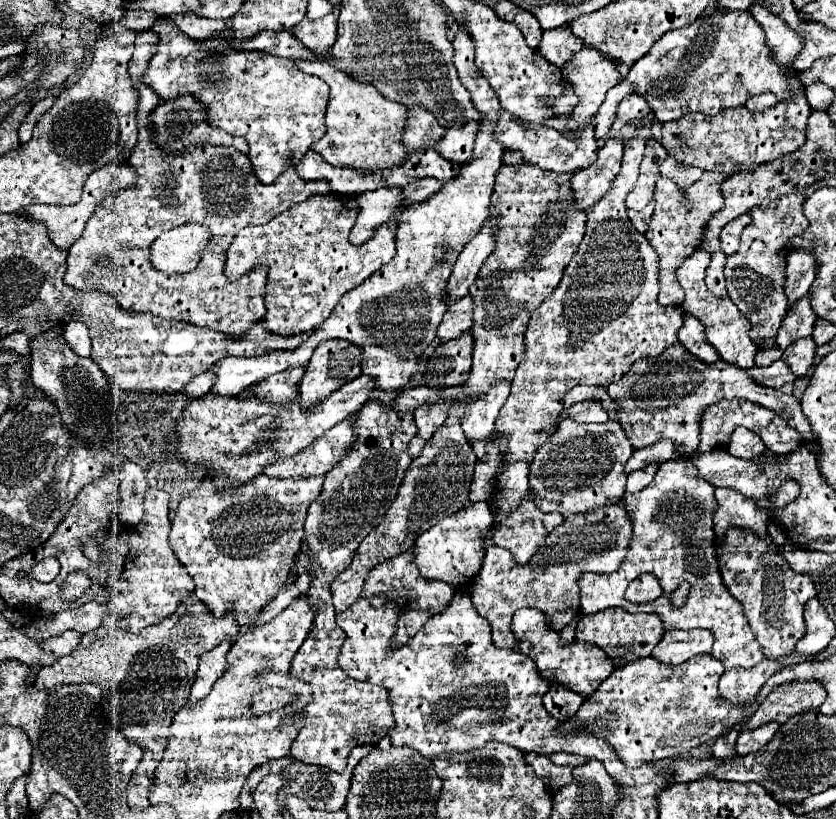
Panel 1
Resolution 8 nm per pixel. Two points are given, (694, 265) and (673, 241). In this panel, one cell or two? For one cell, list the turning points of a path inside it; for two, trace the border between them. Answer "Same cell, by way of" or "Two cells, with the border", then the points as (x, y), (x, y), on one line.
Two cells, with the border (680, 307), (683, 304), (685, 293), (683, 288), (678, 285), (675, 274), (676, 269), (679, 269), (683, 260), (686, 260), (697, 248), (701, 247)

